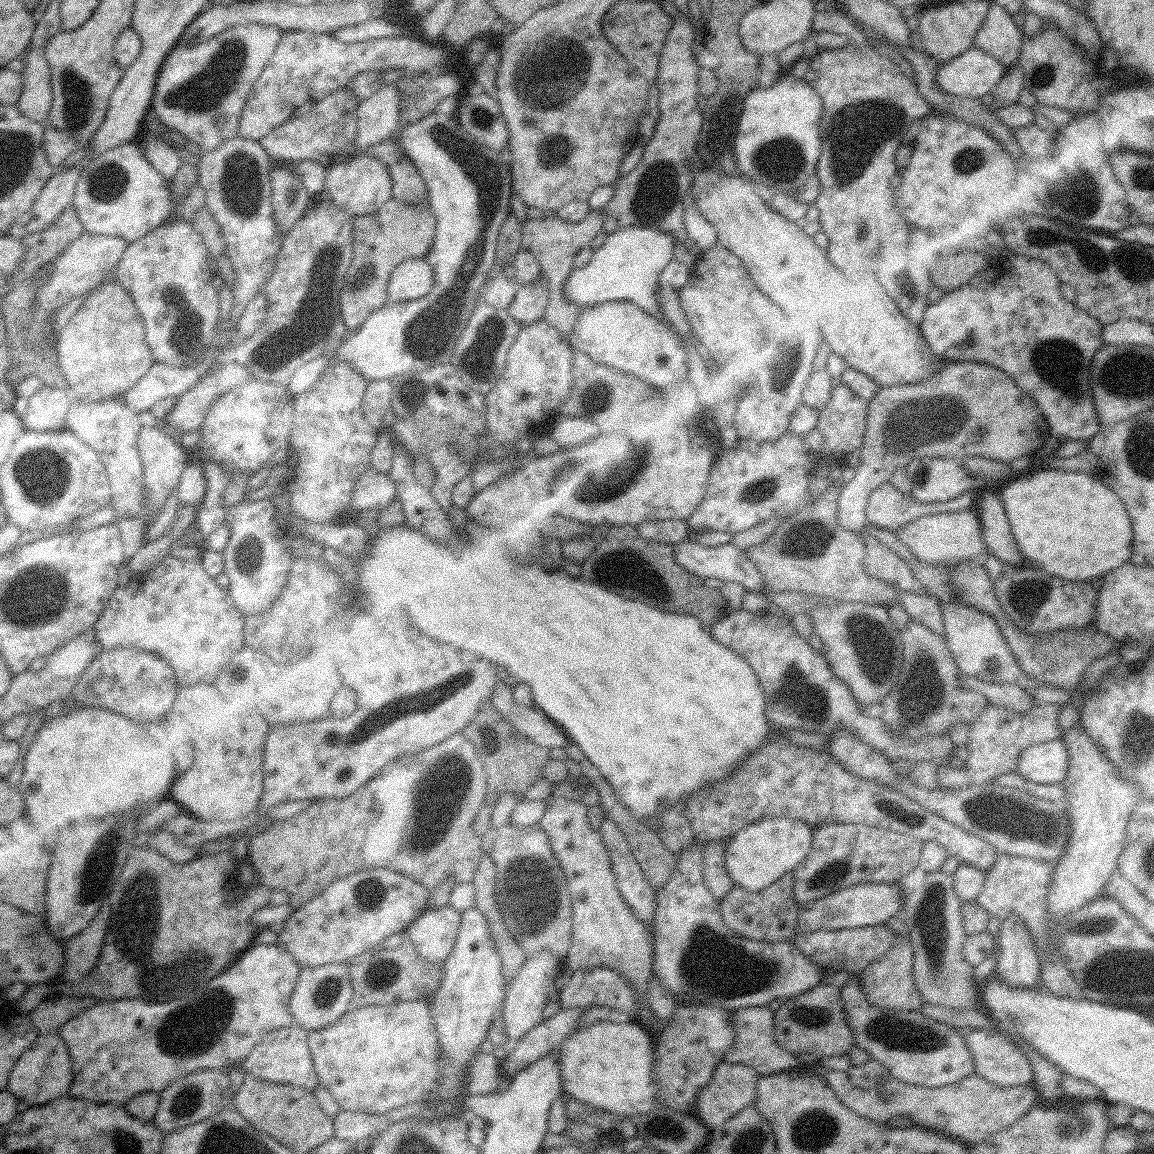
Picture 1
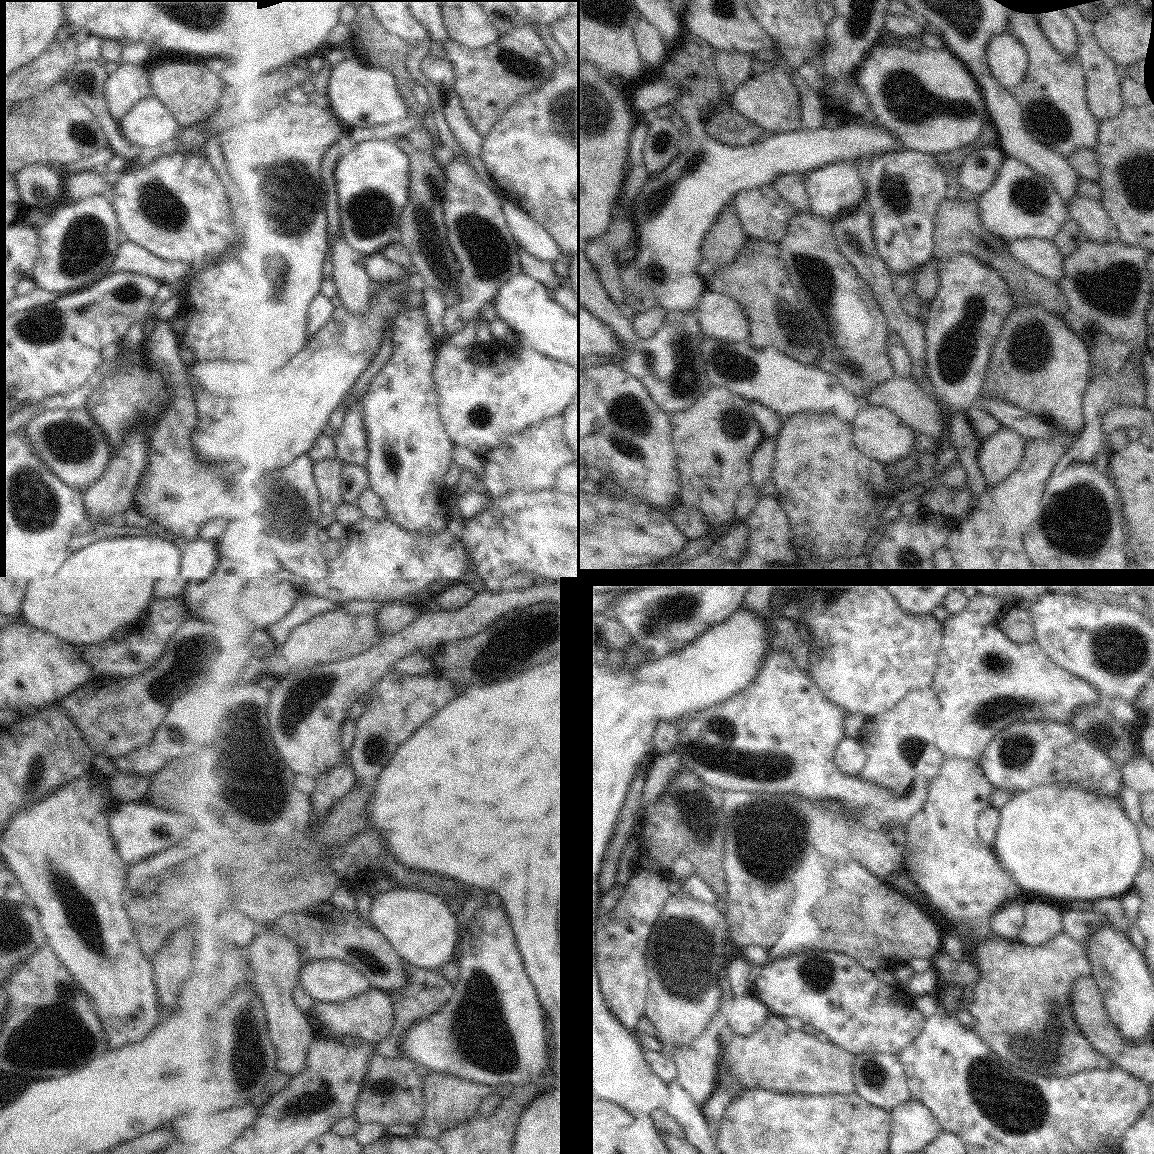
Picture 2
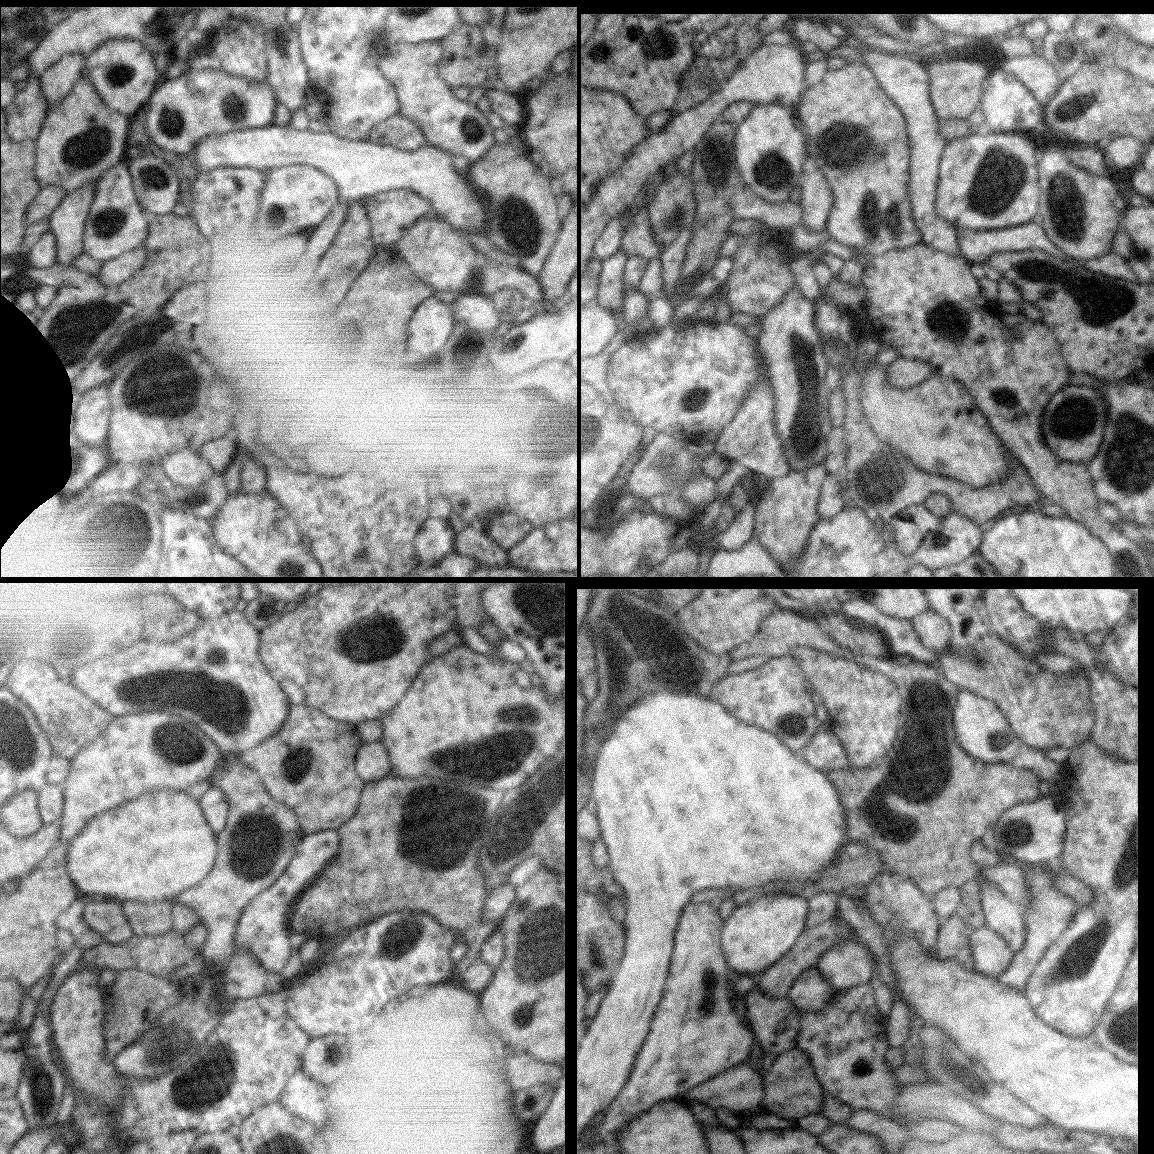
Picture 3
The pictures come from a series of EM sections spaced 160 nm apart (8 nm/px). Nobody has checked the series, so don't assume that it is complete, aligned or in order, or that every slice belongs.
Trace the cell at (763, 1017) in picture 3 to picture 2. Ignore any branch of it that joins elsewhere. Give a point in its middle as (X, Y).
(426, 991)

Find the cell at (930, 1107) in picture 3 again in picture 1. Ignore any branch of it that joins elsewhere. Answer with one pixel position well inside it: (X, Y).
(997, 1060)

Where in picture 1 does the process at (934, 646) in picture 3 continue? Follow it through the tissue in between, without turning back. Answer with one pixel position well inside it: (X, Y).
(932, 538)

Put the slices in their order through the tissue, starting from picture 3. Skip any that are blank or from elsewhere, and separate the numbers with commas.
3, 2, 1

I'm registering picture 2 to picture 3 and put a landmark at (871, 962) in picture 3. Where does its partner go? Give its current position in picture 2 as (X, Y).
(322, 976)

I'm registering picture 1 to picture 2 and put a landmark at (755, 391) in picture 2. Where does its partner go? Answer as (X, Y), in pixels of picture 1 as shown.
(390, 364)

